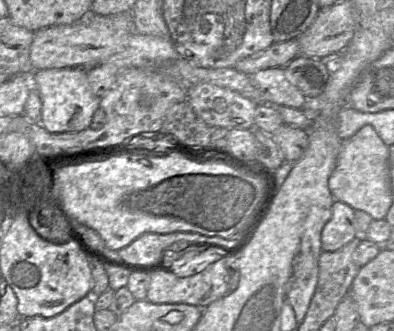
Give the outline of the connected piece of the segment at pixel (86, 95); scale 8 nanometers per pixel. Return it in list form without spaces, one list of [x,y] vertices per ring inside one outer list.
[[[65,67],[34,70],[34,73],[34,88],[42,101],[40,124],[50,133],[80,132],[89,128],[94,113],[100,108],[101,97],[92,92],[87,70]]]

